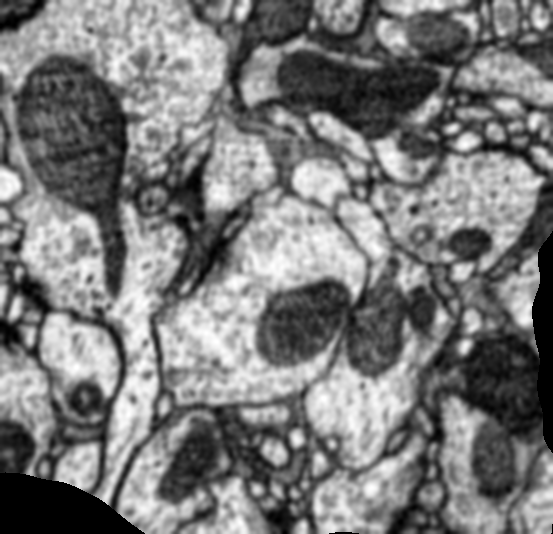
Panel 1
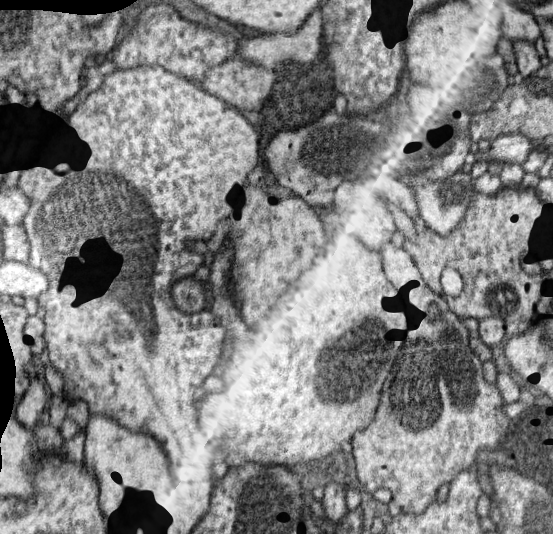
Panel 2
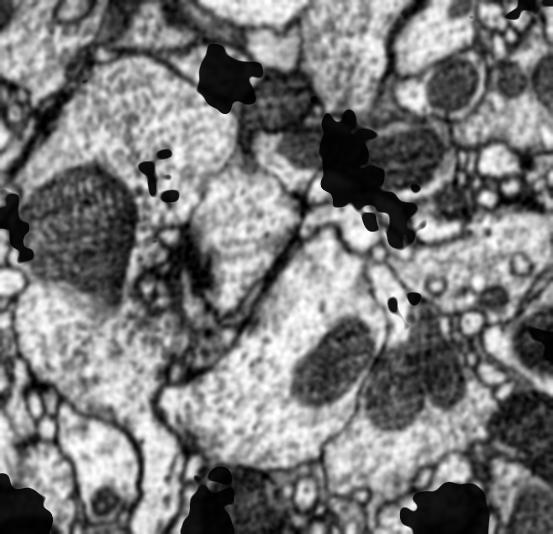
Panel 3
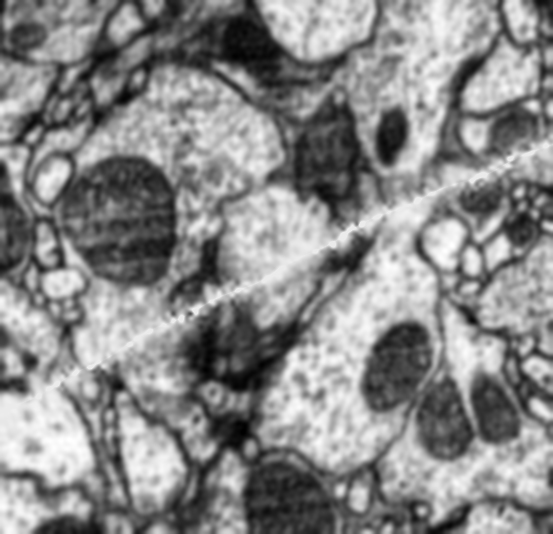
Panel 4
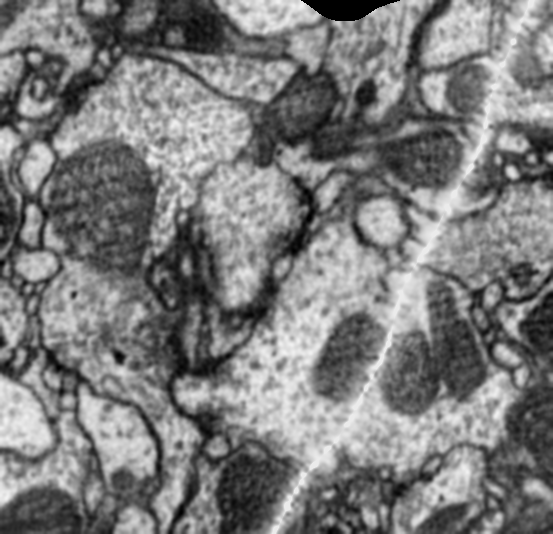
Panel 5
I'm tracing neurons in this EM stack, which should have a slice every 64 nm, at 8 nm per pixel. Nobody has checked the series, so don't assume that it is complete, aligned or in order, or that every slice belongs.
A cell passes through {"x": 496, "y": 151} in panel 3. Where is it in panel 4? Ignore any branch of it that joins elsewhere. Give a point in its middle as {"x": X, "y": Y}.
{"x": 545, "y": 198}

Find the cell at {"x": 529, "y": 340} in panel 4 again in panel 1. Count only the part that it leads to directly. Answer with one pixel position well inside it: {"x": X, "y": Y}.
{"x": 461, "y": 271}

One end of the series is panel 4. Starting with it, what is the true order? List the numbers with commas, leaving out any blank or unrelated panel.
4, 5, 3, 2, 1

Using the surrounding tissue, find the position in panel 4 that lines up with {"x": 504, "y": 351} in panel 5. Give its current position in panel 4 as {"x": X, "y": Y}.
{"x": 538, "y": 407}

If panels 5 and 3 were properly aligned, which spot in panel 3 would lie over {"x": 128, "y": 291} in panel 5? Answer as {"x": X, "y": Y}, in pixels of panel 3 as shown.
{"x": 105, "y": 304}

